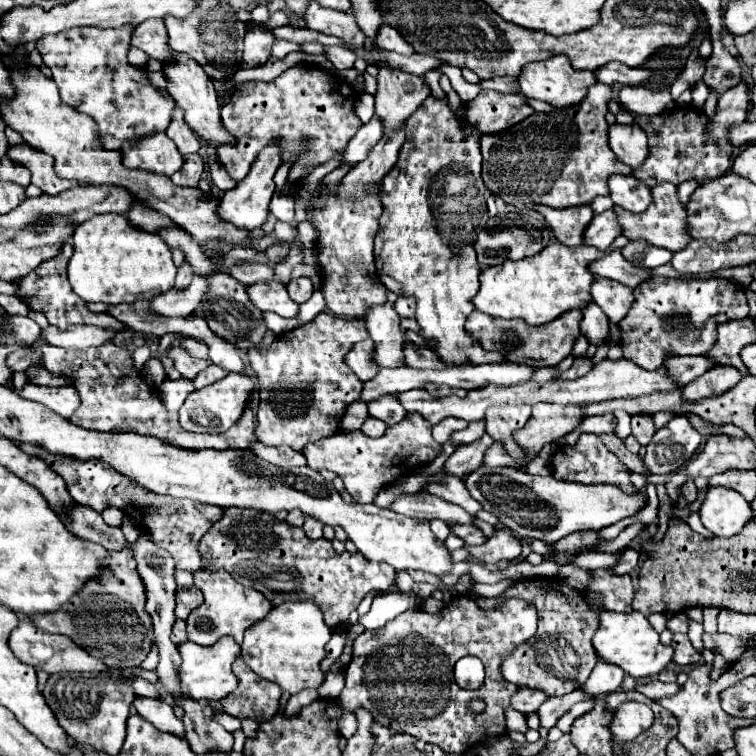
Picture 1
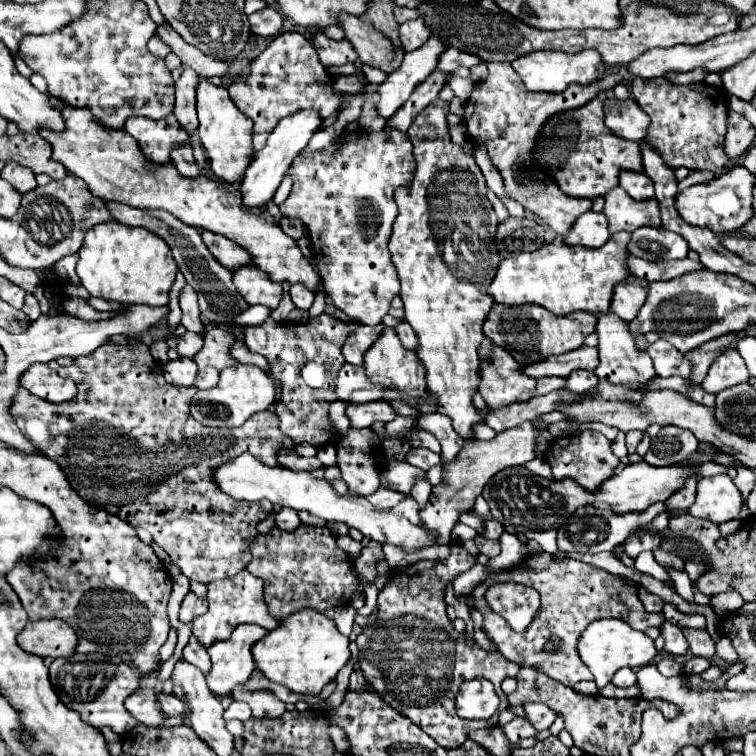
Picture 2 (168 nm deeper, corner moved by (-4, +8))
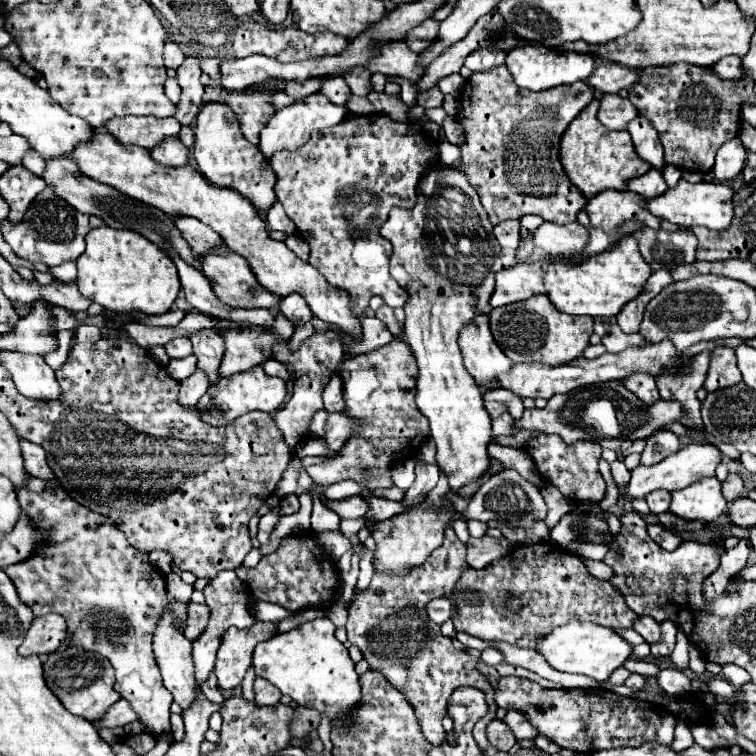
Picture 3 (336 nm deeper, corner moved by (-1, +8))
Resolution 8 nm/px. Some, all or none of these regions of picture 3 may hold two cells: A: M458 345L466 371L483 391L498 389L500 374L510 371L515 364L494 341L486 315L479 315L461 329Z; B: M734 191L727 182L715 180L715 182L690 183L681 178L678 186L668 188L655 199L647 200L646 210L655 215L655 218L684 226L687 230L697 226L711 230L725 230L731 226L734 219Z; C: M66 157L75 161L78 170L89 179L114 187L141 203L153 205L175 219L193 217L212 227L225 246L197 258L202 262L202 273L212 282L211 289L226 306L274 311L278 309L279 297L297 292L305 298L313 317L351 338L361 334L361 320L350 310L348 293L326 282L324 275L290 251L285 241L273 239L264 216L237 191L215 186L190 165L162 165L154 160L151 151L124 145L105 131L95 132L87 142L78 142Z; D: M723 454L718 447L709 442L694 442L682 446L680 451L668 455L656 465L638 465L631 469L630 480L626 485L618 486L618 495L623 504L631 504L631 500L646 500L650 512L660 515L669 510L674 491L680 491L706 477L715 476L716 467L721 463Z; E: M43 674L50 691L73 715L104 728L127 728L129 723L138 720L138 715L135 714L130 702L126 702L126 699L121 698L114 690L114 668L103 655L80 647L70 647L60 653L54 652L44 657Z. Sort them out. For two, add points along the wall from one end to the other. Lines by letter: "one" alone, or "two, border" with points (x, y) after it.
A: one
B: one
C: two, border (224, 246), (239, 254), (248, 263), (254, 278), (267, 290), (279, 296)
D: two, border (671, 494), (665, 489), (652, 490), (645, 497), (646, 499)
E: two, border (120, 698), (96, 722), (97, 724)

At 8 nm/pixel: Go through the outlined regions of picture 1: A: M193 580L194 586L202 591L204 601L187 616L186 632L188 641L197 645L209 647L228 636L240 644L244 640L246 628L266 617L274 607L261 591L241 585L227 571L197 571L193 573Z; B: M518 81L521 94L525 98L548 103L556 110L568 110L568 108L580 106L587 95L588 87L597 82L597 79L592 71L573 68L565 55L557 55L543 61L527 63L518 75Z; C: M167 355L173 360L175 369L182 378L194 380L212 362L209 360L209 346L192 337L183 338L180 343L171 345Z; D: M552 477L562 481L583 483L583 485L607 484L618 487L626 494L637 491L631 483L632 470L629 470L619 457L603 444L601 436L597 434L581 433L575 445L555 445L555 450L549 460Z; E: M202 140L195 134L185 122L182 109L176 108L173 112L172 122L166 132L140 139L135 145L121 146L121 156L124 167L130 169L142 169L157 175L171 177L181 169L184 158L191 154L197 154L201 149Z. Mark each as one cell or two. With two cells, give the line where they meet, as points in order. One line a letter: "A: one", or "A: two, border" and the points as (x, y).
A: one
B: one
C: two, border (179, 343), (193, 356), (208, 360)
D: one
E: two, border (166, 132), (166, 136), (184, 157)

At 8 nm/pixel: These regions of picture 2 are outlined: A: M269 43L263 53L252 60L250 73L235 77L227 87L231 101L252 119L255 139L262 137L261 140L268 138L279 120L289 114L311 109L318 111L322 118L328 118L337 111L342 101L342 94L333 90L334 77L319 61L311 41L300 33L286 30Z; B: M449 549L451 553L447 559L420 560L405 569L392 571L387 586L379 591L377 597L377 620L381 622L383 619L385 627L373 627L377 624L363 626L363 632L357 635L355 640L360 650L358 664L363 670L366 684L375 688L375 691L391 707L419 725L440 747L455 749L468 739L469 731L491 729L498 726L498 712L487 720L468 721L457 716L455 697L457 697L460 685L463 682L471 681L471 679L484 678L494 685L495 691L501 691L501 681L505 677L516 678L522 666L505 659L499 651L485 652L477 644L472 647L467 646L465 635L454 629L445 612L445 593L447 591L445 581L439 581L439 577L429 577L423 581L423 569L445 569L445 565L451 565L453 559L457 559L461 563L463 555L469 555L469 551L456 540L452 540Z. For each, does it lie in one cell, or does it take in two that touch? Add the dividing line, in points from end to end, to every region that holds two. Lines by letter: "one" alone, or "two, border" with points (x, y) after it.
A: one
B: one

